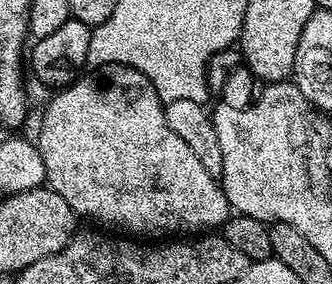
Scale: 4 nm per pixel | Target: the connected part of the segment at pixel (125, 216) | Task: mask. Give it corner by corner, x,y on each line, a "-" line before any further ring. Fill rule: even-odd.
104,66
96,74
99,74
96,78
80,76
70,86
60,89
56,93
59,95
48,104
47,111
43,114
37,145
41,160
45,162
46,185
53,192
57,192
57,196
61,196
61,200
65,200
65,204
69,204
69,208
73,208
73,212
80,219
88,218
91,222
100,222
103,225
100,227
123,236
134,236
139,240
167,240
172,236
199,236
204,232
218,231
232,213
231,205
227,202
222,185
216,178
209,176
209,172
205,172
205,164
197,160
195,153
189,149
189,144
185,144
185,140
181,140
181,136
177,136
177,132
169,128
163,111
165,103
157,96
153,84
149,84
147,77
137,72
137,68
128,66

